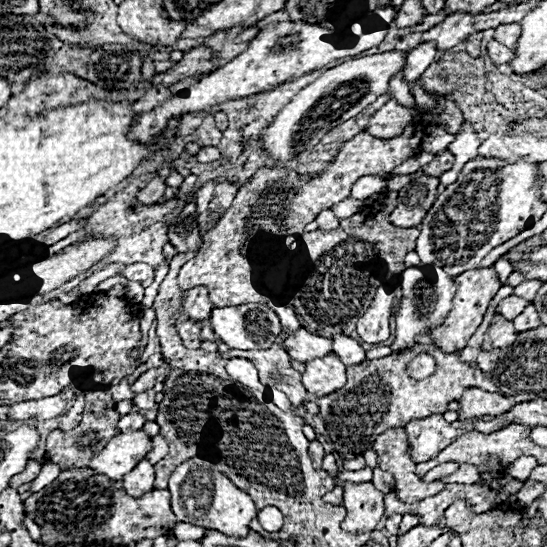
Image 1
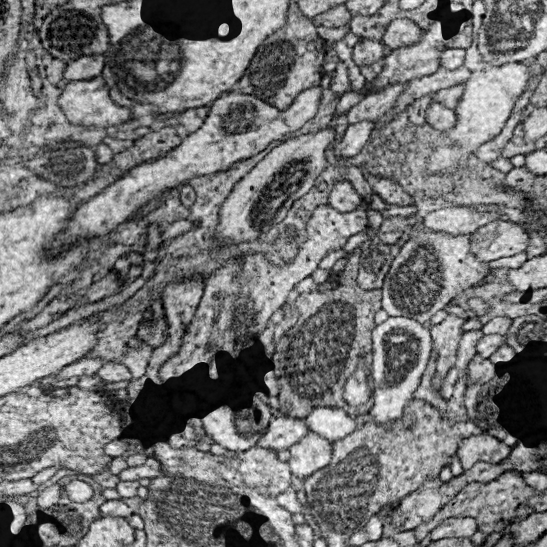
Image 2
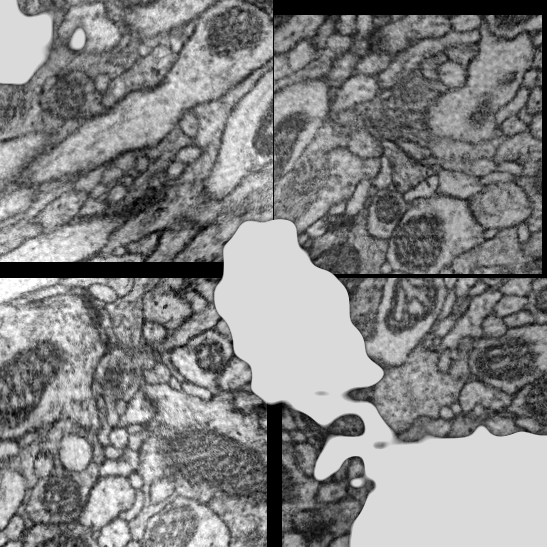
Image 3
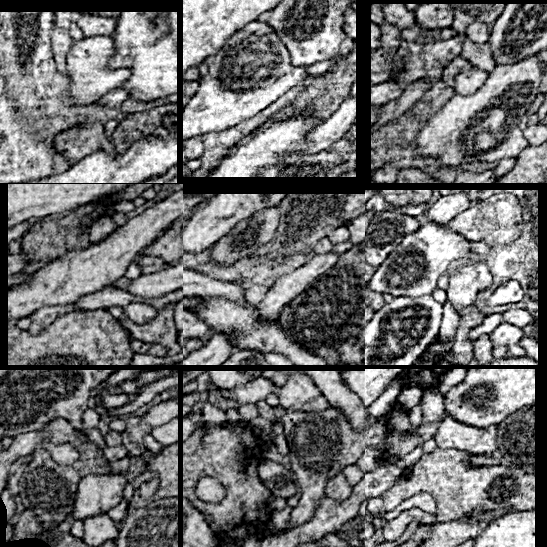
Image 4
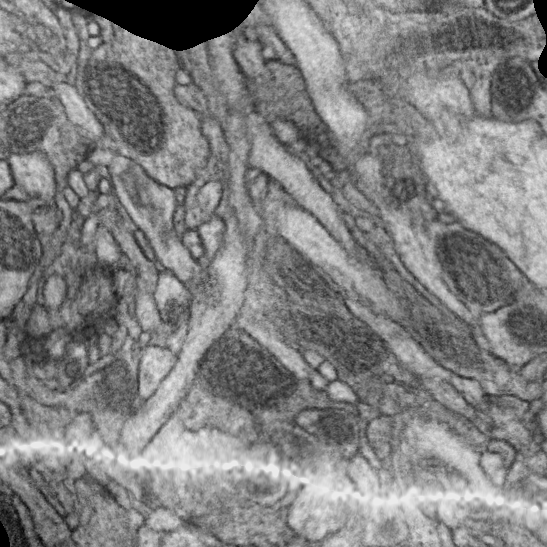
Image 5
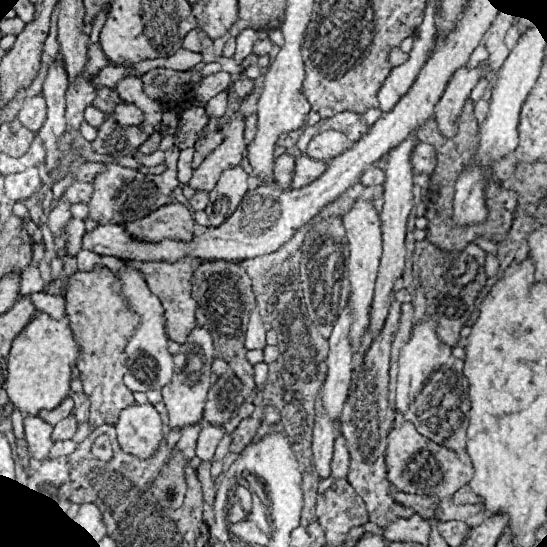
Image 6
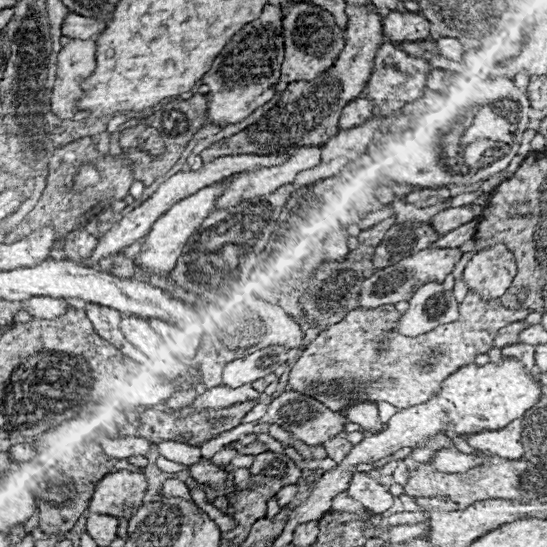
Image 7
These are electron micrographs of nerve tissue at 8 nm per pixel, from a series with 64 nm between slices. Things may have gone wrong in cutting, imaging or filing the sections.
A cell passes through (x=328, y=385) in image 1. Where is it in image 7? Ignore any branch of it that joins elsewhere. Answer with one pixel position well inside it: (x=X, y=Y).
(x=360, y=360)

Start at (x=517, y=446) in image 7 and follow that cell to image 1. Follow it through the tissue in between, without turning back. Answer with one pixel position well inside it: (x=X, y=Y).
(x=475, y=403)

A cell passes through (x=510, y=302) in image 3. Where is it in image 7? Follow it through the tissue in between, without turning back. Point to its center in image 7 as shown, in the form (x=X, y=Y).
(x=534, y=335)

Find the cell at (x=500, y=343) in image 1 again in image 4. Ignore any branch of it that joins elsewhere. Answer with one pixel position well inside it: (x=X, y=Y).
(x=483, y=346)

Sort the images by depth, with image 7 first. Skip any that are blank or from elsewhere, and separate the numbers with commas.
7, 6, 5, 4, 3, 2, 1

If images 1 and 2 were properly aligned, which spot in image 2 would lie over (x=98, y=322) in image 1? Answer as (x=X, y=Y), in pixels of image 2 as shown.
(x=73, y=414)

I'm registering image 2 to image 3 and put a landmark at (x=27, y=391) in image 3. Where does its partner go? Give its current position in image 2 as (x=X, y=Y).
(x=31, y=454)

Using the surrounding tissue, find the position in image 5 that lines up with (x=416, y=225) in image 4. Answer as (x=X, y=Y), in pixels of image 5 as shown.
(x=350, y=453)

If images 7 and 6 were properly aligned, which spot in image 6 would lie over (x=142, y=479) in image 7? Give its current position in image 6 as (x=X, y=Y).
(x=210, y=39)

